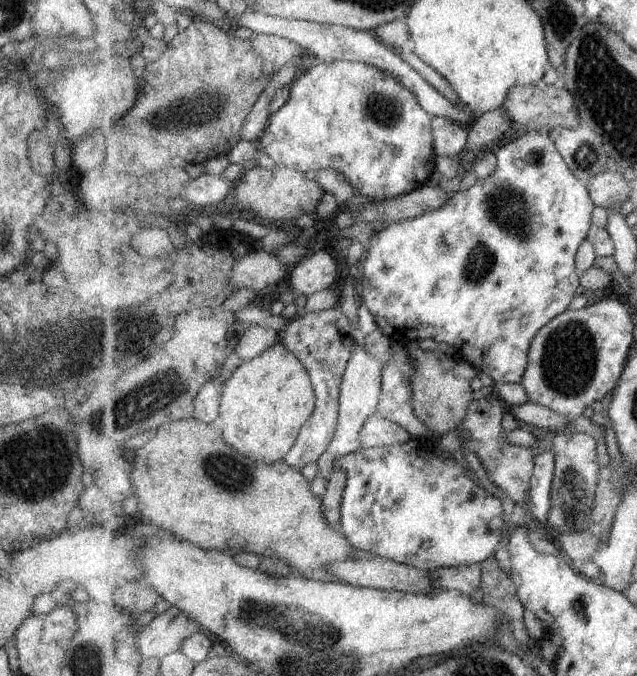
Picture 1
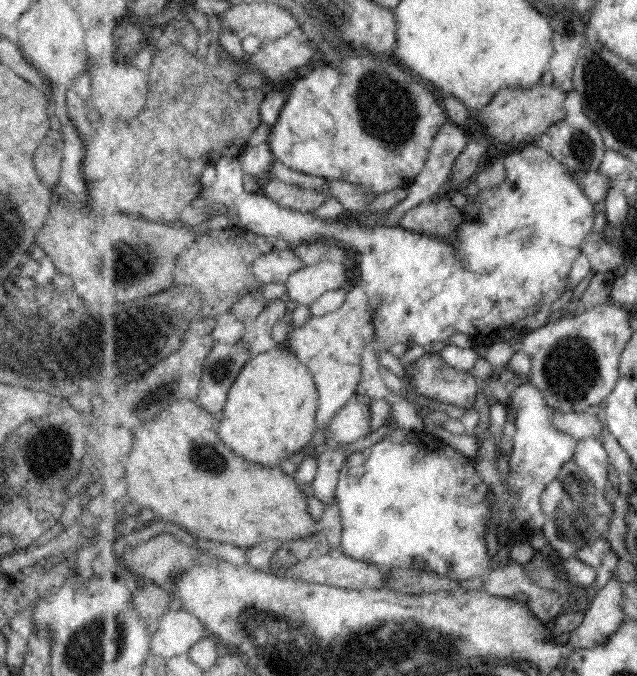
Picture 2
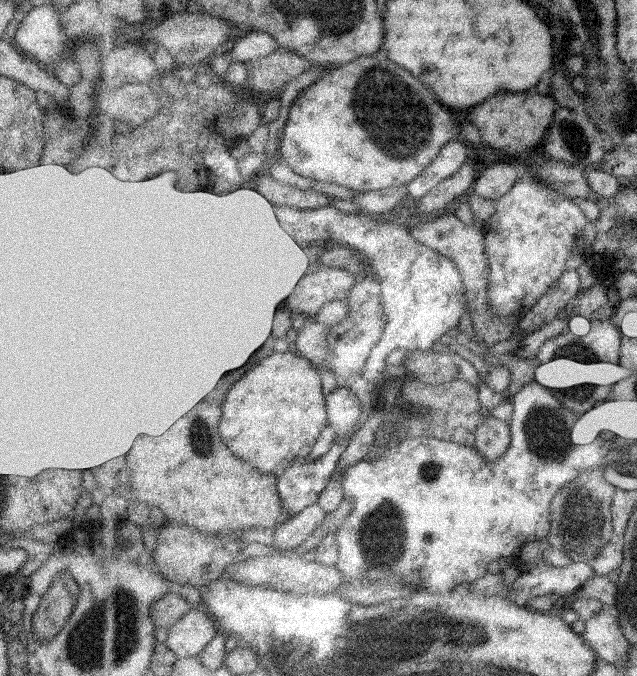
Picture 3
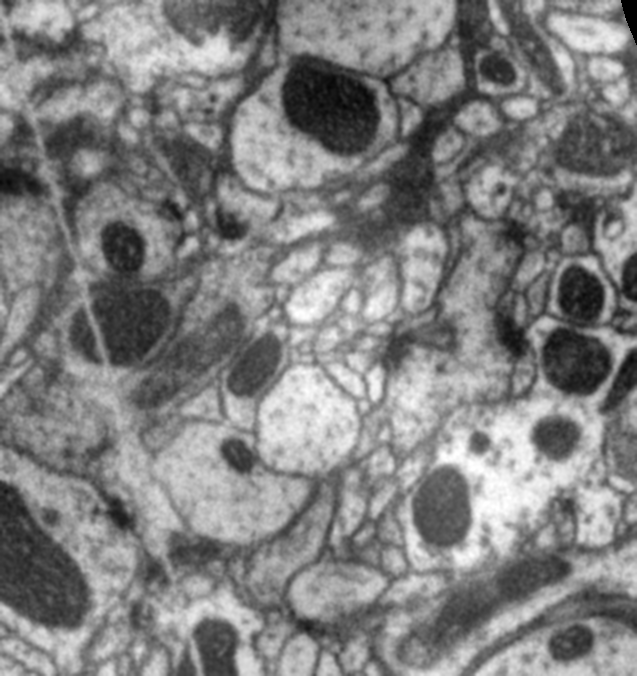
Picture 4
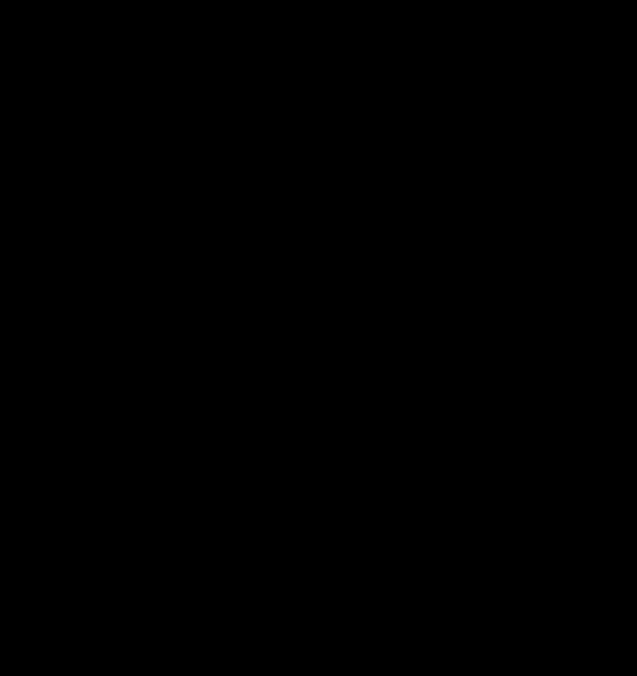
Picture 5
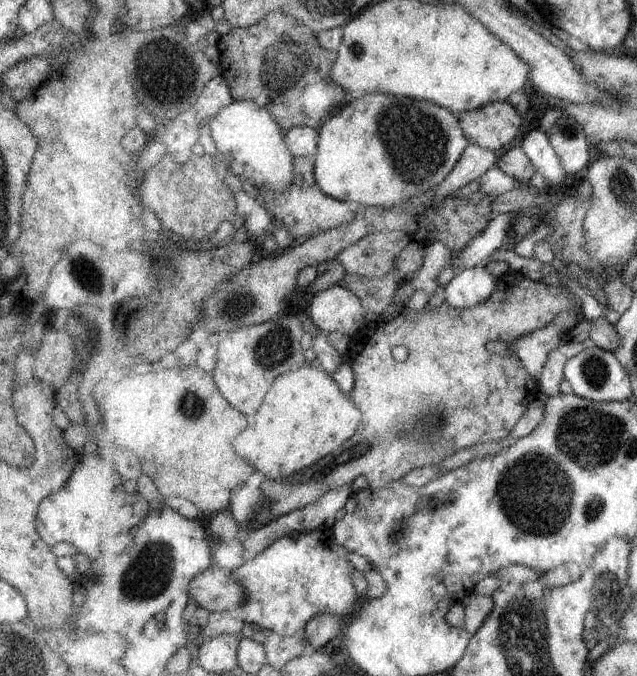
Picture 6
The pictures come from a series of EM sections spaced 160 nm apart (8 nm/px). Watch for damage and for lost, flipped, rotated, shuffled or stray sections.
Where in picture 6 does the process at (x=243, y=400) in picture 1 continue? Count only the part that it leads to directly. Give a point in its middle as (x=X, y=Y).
(x=306, y=417)

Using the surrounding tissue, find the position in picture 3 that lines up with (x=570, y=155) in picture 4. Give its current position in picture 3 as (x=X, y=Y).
(x=612, y=236)

